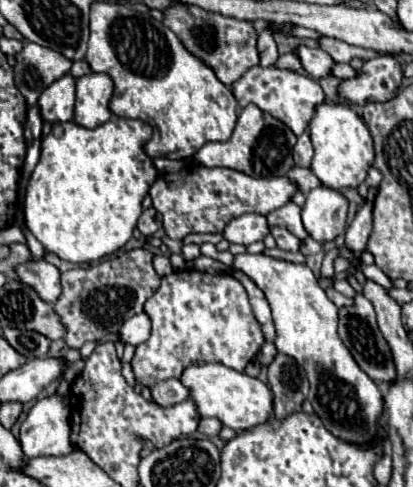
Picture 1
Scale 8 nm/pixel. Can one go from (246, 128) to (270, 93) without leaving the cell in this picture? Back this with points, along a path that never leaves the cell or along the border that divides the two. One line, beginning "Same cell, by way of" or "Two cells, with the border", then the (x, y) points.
Two cells, with the border (239, 108), (255, 104), (255, 106), (267, 112), (267, 114), (272, 114), (273, 118), (284, 122), (285, 126), (288, 126), (293, 131)

